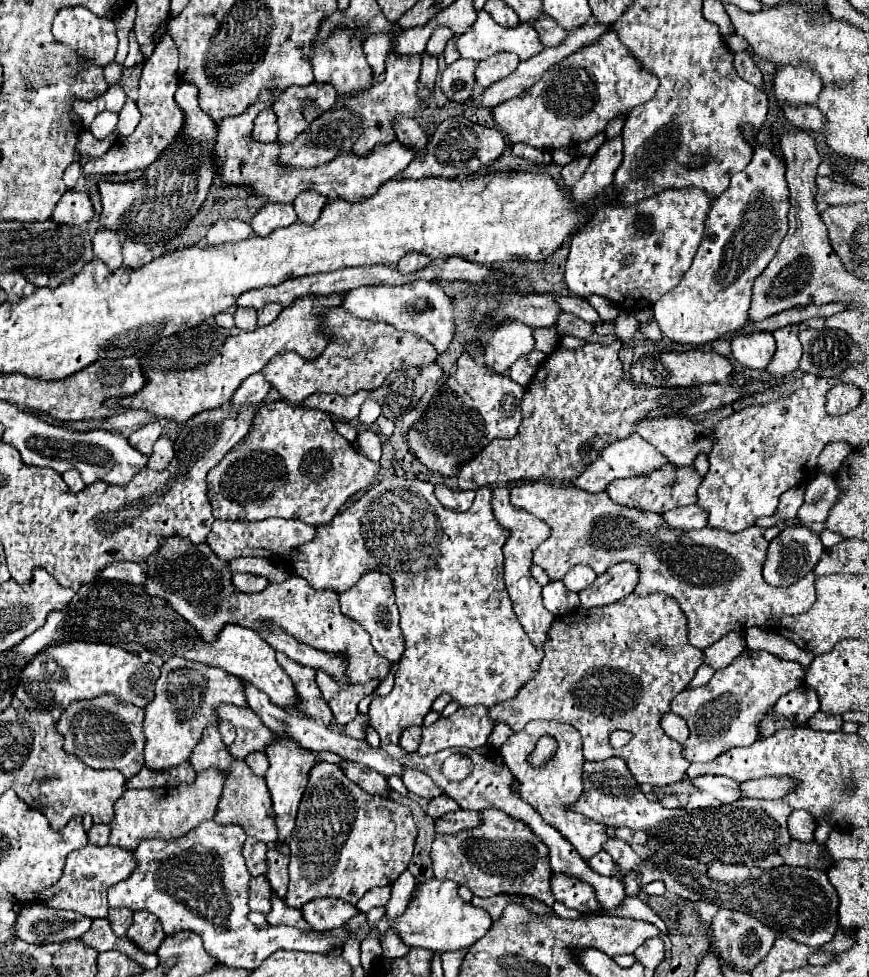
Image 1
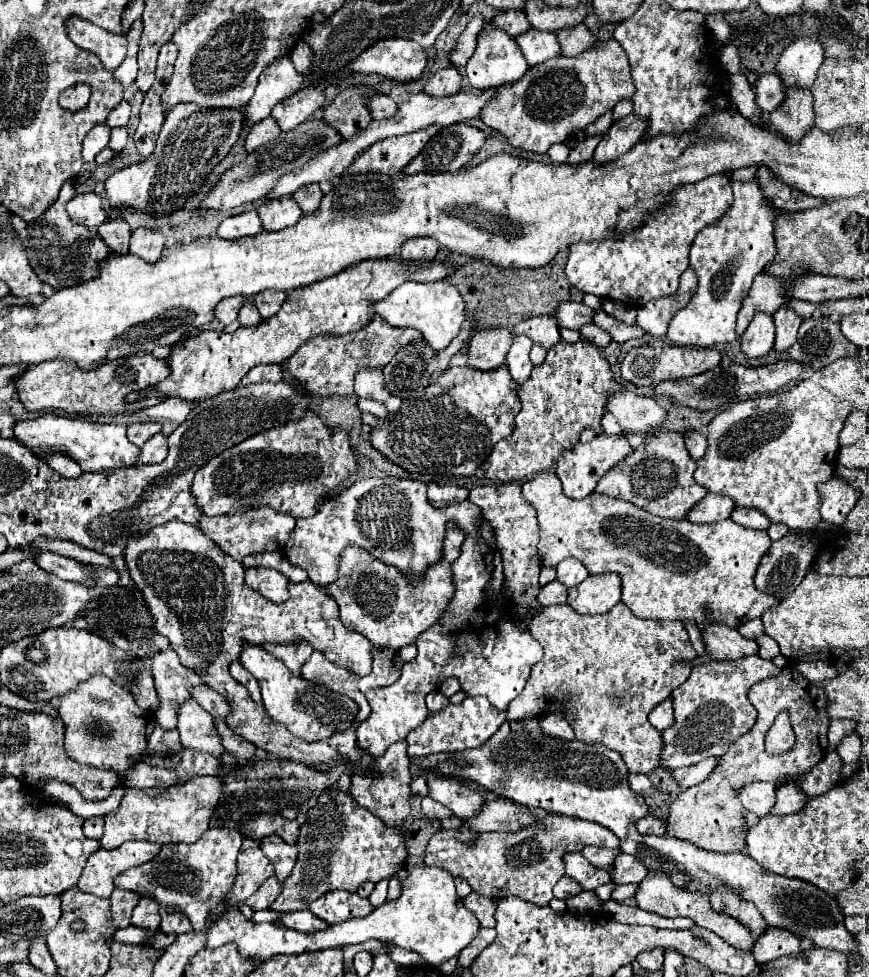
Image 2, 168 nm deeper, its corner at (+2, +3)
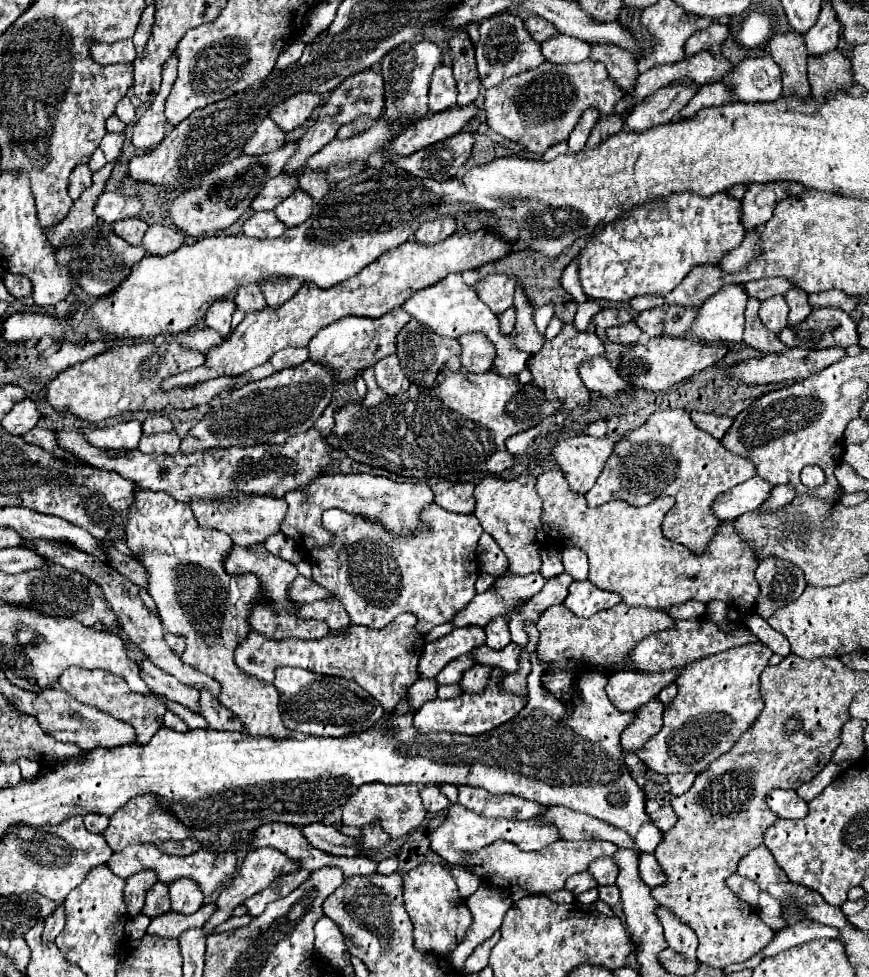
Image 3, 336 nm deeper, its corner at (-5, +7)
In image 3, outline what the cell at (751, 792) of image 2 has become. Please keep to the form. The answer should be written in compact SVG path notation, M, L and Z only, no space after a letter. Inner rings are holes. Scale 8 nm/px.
M780 790L768 792L768 808L778 814L780 818L802 818L808 812L808 804L796 796L794 790Z

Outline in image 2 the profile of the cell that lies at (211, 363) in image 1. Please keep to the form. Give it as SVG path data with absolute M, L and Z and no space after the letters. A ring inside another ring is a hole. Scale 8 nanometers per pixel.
M367 260L339 272L337 276L329 276L309 288L293 290L283 302L281 310L271 320L261 320L249 328L237 328L233 334L205 330L199 336L185 338L173 346L169 360L171 374L155 386L157 394L163 396L179 396L191 402L207 400L221 392L233 390L241 384L243 376L259 364L281 364L289 360L301 344L319 334L347 334L361 330L369 320L373 320L375 312L369 304L383 300L389 292L393 292L399 284L407 280L415 282L437 282L447 278L457 270L455 264L447 260L423 260L423 262L407 262L407 260Z

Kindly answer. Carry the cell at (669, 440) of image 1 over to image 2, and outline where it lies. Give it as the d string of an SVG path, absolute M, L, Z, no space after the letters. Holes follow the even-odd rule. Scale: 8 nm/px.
M621 390L609 396L607 410L623 430L633 434L651 434L667 416L665 408L661 408L653 398L641 396L633 390Z

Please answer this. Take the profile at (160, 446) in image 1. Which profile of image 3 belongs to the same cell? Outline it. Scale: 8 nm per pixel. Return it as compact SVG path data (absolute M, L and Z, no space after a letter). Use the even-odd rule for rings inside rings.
M176 432L142 436L138 450L144 454L176 454L180 446L180 436Z

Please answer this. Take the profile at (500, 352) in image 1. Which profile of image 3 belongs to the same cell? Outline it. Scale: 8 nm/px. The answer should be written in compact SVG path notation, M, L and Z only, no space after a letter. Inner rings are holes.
M472 332L472 334L460 336L458 340L462 344L462 354L460 354L462 370L482 374L482 372L488 372L492 368L492 362L494 362L494 356L496 356L496 348L486 338L486 334Z

